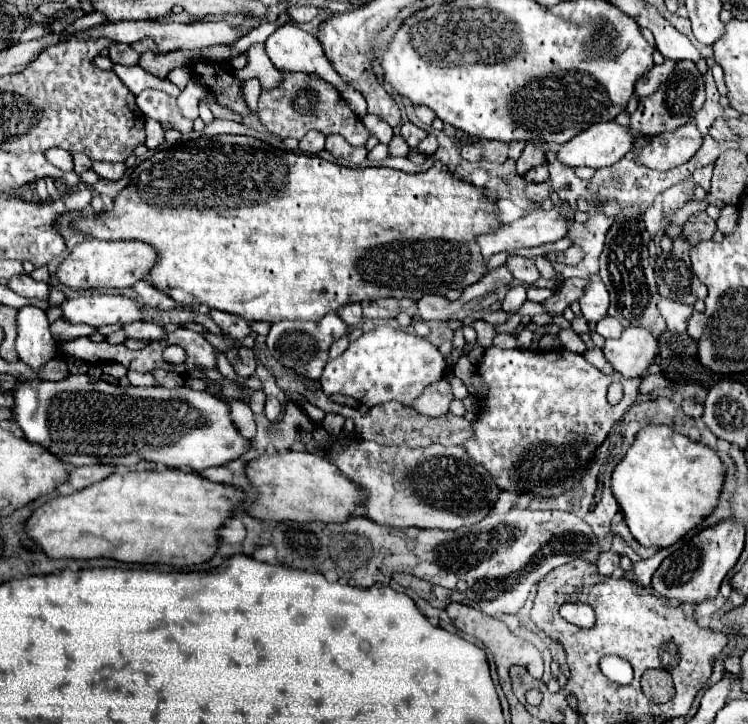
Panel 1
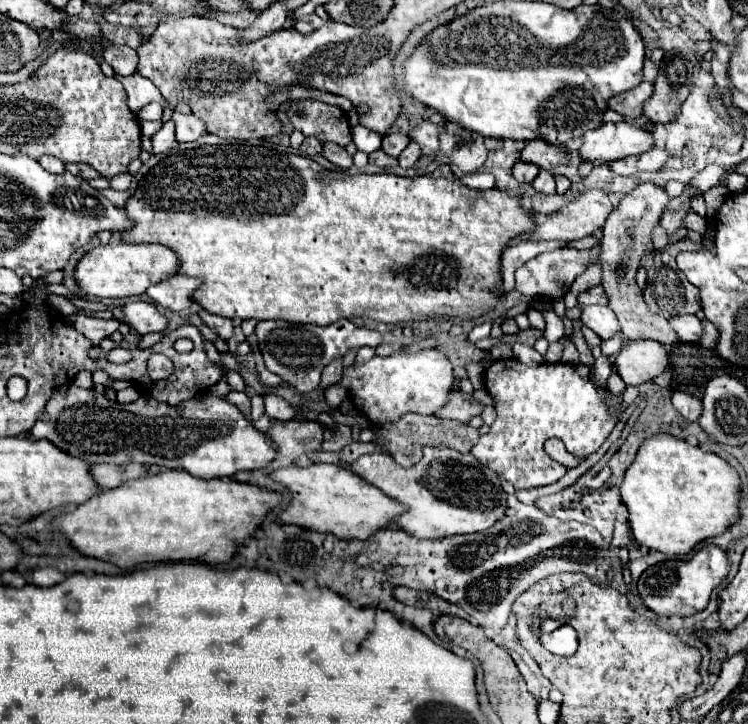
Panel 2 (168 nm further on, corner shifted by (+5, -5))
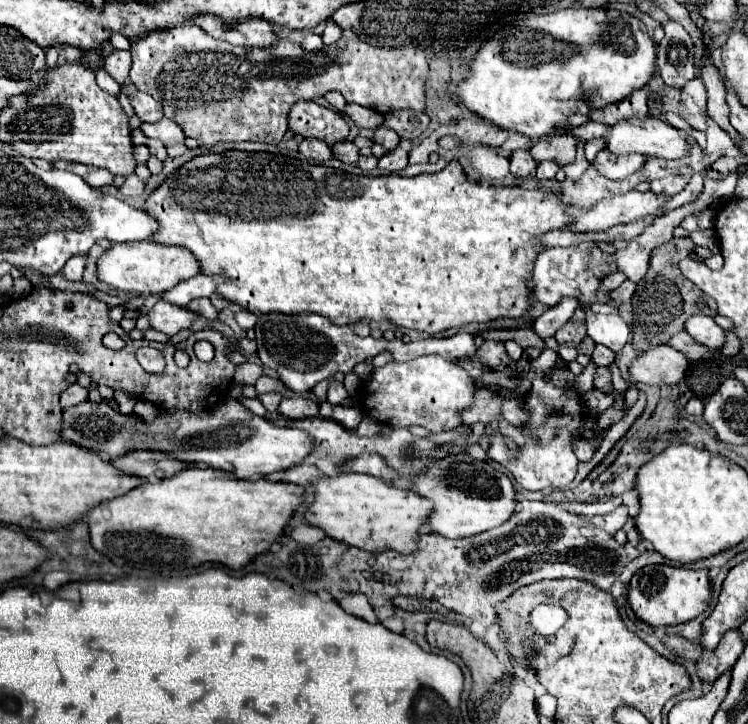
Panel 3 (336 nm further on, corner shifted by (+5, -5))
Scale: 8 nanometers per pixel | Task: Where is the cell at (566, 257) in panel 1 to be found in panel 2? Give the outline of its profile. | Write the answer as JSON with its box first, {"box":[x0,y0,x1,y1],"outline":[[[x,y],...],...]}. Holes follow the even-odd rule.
{"box":[515,248,589,298],"outline":[[[559,248],[553,252],[543,252],[535,258],[531,258],[529,262],[525,262],[521,268],[517,268],[515,272],[515,280],[517,280],[517,290],[523,296],[549,296],[549,298],[561,298],[569,292],[569,286],[573,284],[573,280],[583,274],[589,266],[589,250],[575,250],[575,248]]]}

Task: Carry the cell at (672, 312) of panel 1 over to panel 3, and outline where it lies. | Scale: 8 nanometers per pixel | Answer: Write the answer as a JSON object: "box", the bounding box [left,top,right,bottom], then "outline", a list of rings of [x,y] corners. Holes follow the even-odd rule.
{"box":[685,314,725,350],"outline":[[[703,314],[693,316],[693,318],[689,318],[685,328],[693,338],[697,338],[701,344],[709,346],[711,350],[719,350],[725,344],[725,330],[721,326],[717,326],[711,316],[703,316]]]}

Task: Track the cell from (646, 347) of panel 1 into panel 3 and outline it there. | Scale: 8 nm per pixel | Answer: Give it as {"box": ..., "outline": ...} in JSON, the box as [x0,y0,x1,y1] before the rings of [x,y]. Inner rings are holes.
{"box":[629,346,691,386],"outline":[[[655,346],[653,350],[643,352],[635,358],[633,366],[629,368],[631,380],[651,386],[675,386],[685,378],[691,360],[677,352],[671,346]]]}

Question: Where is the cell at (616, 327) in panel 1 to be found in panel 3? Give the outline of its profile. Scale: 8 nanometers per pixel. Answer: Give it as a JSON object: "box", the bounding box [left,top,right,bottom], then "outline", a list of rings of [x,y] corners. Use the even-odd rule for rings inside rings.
{"box":[593,346,615,366],"outline":[[[595,346],[593,350],[593,362],[597,366],[611,366],[615,362],[615,352],[605,346]]]}

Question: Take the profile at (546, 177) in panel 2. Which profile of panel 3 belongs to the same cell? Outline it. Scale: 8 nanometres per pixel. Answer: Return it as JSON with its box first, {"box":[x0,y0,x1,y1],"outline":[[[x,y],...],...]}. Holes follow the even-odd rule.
{"box":[537,162,559,180],"outline":[[[541,162],[541,164],[537,164],[537,178],[551,180],[551,178],[555,178],[557,170],[559,170],[559,166],[555,162]]]}

